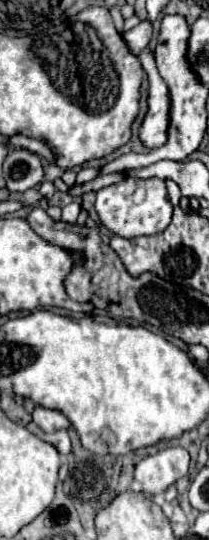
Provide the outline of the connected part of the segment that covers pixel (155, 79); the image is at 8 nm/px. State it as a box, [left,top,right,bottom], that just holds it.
[138,47,168,149]

